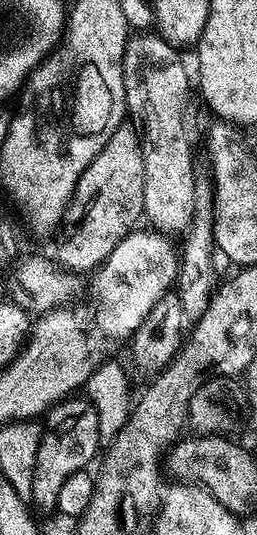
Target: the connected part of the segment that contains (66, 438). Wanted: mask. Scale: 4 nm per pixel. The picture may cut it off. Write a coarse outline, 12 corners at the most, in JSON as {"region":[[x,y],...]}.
{"region":[[66,398],[43,417],[33,495],[56,509],[102,443],[95,406]]}

